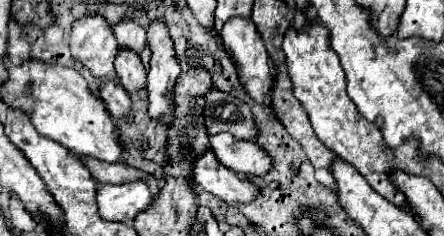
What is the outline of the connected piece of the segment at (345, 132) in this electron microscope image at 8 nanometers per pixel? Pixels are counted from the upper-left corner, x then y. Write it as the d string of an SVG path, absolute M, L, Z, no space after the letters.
M318 19L306 23L300 31L288 29L288 33L284 35L282 51L286 53L286 67L294 83L294 95L308 111L310 123L320 141L330 151L334 151L336 157L350 163L374 191L378 191L382 197L386 197L400 209L408 211L406 195L400 189L396 189L396 185L390 179L392 171L400 169L398 167L400 157L396 157L400 151L392 153L382 141L380 127L376 123L364 121L356 105L352 105L352 99L346 93L346 75L340 69L336 53L332 53L328 45L328 31L320 25Z

